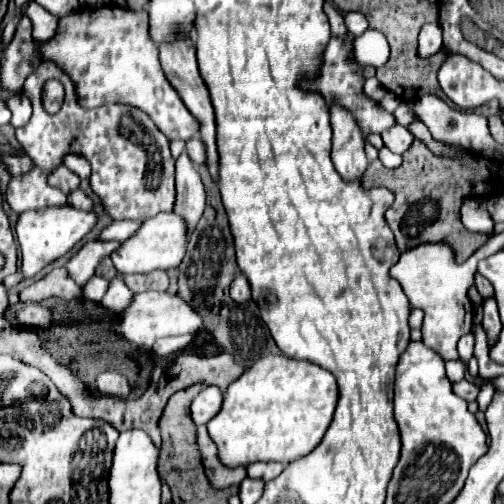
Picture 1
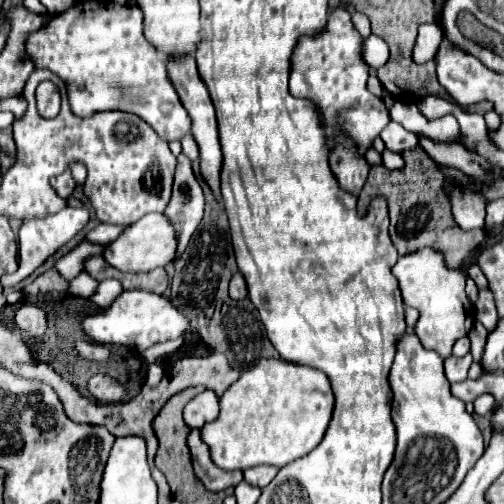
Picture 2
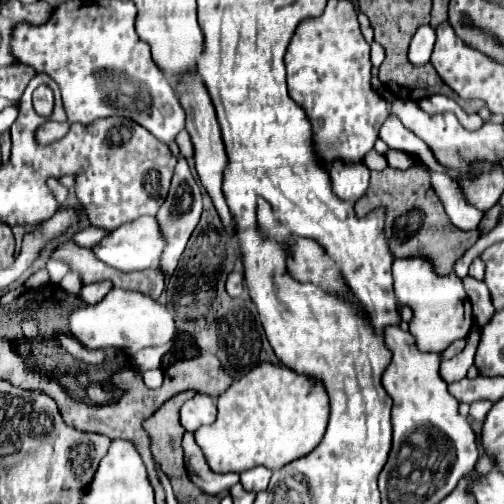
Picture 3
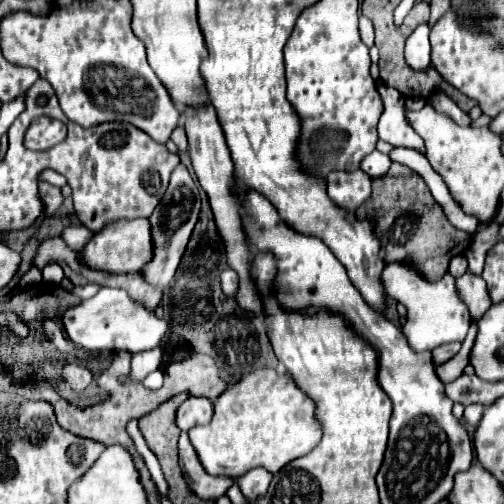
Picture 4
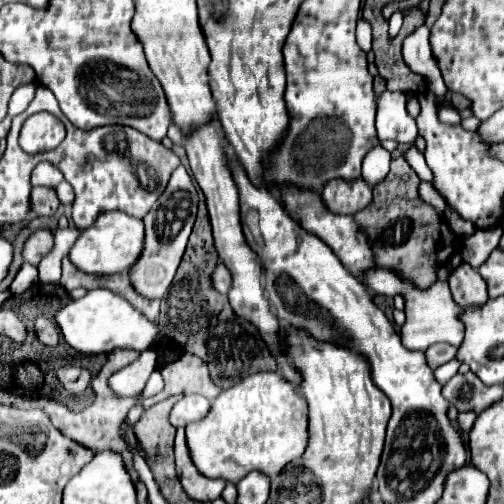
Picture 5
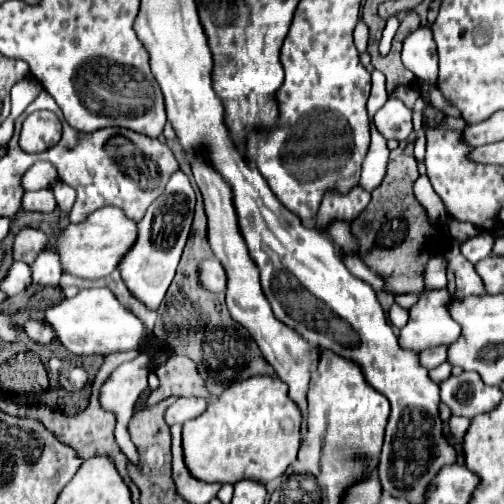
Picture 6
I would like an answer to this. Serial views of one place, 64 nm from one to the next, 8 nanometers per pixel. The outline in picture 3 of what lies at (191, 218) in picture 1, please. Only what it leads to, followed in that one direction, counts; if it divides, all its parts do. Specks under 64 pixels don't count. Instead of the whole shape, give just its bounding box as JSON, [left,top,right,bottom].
[156,158,202,278]

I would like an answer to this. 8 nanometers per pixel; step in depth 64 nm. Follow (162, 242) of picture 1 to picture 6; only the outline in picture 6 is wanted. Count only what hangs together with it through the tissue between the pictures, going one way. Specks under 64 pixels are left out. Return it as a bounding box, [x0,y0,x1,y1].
[46,206,136,280]

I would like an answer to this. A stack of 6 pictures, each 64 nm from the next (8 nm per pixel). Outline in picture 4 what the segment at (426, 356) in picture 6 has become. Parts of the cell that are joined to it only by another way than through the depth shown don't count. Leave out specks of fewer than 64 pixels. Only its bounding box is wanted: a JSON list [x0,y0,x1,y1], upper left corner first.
[432,342,462,366]

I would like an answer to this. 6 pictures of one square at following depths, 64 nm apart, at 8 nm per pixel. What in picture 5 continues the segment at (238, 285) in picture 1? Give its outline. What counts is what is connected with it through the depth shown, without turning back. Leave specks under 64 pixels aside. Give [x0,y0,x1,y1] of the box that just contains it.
[212,264,232,294]

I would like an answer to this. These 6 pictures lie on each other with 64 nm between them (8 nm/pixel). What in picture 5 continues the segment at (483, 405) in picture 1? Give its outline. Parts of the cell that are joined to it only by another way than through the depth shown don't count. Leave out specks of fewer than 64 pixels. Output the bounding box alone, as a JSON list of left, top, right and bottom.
[458,412,476,434]

